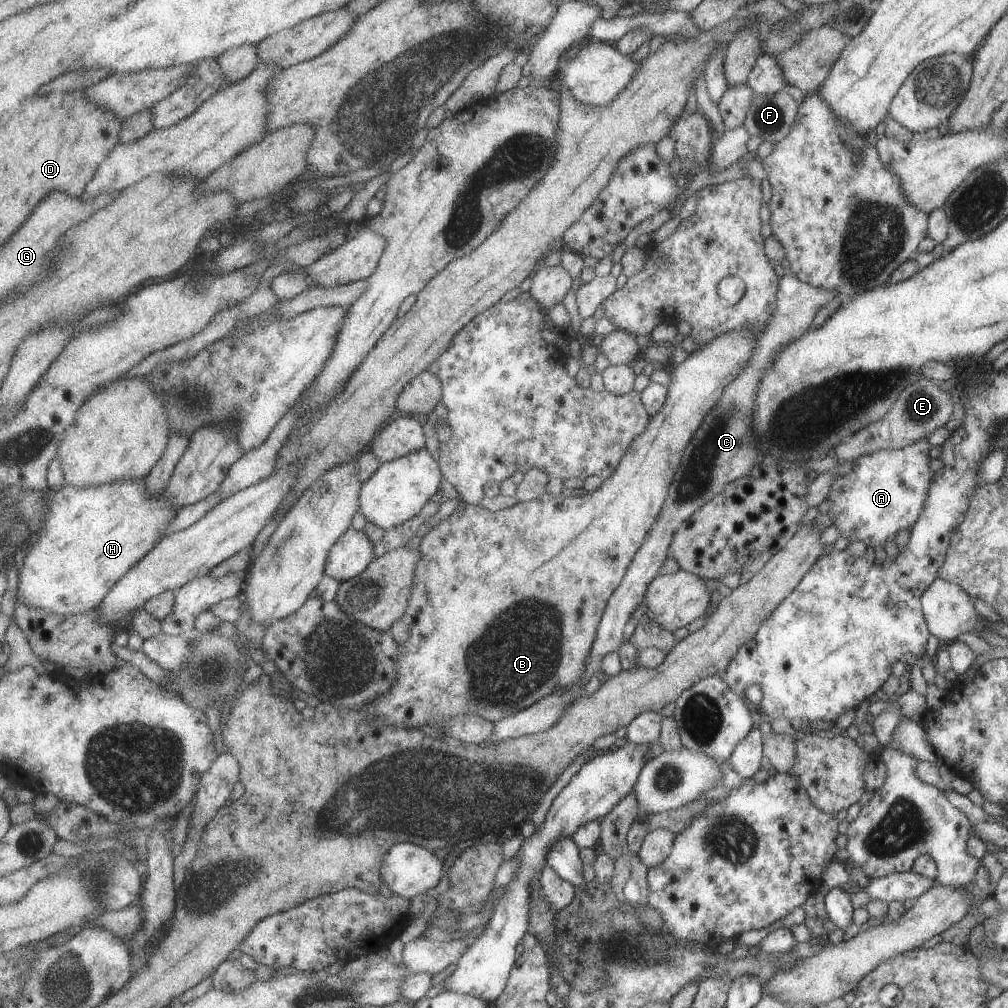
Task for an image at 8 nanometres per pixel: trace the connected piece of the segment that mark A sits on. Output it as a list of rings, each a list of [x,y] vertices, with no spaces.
[[[923,439],[900,449],[875,451],[853,460],[853,468],[848,474],[837,474],[825,499],[831,502],[827,514],[834,519],[832,525],[837,528],[840,536],[852,541],[861,540],[867,547],[874,548],[878,544],[883,545],[886,540],[893,539],[899,530],[905,528],[909,531],[920,515],[929,483],[934,475],[927,467],[930,460],[927,455],[929,449],[930,444]]]

